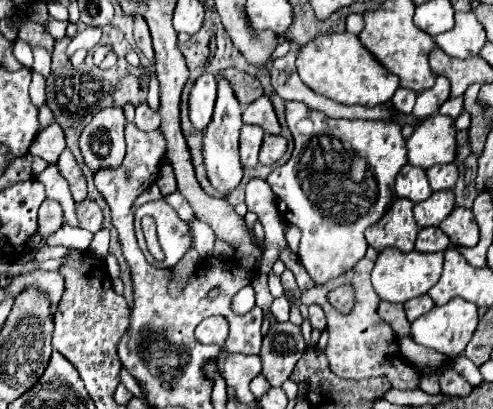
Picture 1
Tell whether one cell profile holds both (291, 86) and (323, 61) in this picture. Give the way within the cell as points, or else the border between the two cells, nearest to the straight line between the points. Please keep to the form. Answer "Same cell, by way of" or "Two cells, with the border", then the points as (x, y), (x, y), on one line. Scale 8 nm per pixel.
Two cells, with the border (297, 47), (296, 67), (298, 75), (312, 91), (344, 105), (358, 104), (372, 108), (376, 107), (376, 105), (386, 104)

